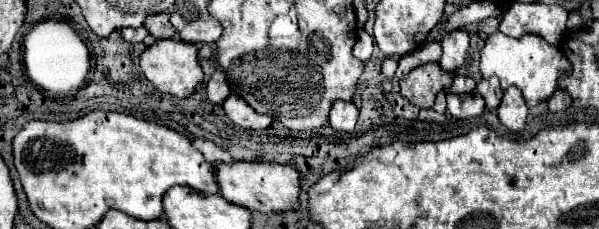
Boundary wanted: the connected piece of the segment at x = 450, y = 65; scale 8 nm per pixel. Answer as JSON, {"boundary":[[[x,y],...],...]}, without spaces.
{"boundary":[[[457,29],[453,33],[449,33],[443,41],[443,57],[439,59],[439,67],[445,73],[457,73],[467,57],[467,49],[469,49],[469,35],[463,29]]]}

